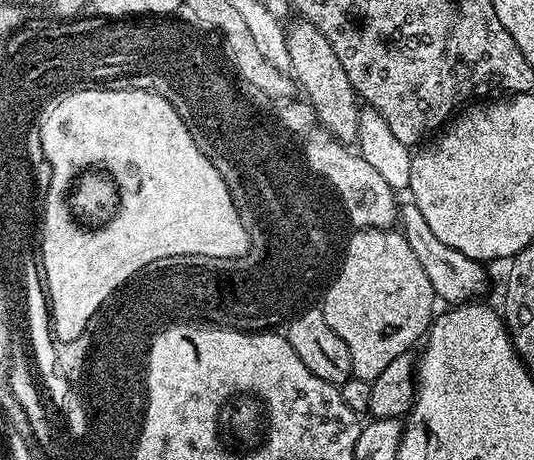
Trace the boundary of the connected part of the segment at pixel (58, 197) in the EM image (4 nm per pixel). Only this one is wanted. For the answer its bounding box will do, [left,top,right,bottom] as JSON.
[39,88,245,338]

